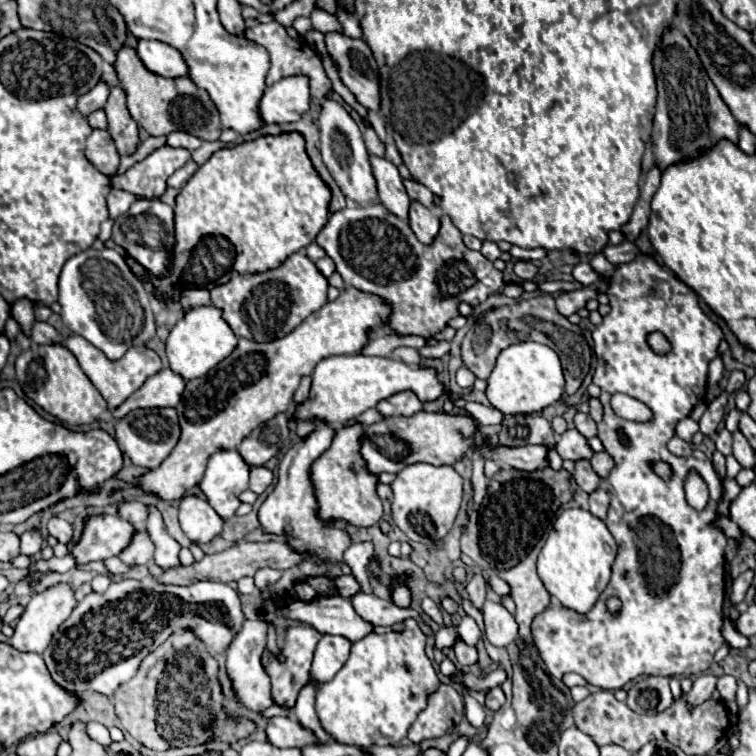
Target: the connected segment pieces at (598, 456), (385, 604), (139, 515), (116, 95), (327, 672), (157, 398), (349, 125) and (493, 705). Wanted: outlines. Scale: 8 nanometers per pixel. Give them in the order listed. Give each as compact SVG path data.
M596 452L596 454L590 458L590 464L592 464L594 472L596 472L600 478L604 478L604 476L608 476L608 472L612 470L614 460L612 460L612 456L610 456L608 452Z
M358 593L358 596L352 598L352 606L356 614L370 622L372 626L392 626L396 622L402 622L404 618L416 618L420 628L430 636L432 628L422 620L422 616L414 608L398 608L388 600L382 600L374 594Z
M122 502L122 504L118 504L118 516L136 526L136 524L146 522L148 512L142 502Z
M112 88L104 106L108 118L108 132L116 144L118 154L128 154L138 144L138 124L132 120L126 108L126 94L122 88Z
M324 634L316 646L312 662L312 678L316 682L328 682L344 666L350 654L350 642L344 636Z
M162 368L158 374L150 376L142 388L138 388L124 404L114 412L114 418L126 416L134 408L164 408L176 406L184 392L184 378L170 368Z
M326 98L320 108L318 116L318 126L320 126L320 148L322 148L322 160L328 166L330 174L338 182L340 190L344 192L346 198L356 200L358 204L368 204L374 202L376 196L376 180L372 176L368 152L362 140L362 132L358 124L352 120L352 116L344 110L344 106L332 98Z
M502 688L488 690L488 694L486 694L486 708L498 710L502 704L504 704L504 692L502 692Z

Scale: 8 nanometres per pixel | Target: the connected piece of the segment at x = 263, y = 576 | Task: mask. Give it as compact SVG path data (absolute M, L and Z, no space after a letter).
M262 568L262 570L258 570L258 572L254 574L254 582L256 582L256 588L258 588L258 590L264 590L266 586L274 584L274 582L276 582L280 576L282 576L282 572L280 572L280 570Z

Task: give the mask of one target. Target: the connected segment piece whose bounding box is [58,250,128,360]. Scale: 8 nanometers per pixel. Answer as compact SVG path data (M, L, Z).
M86 250L86 252L80 252L80 254L72 256L72 258L64 264L64 268L62 268L62 272L60 272L60 282L58 282L58 288L60 288L58 302L60 302L60 306L62 306L60 316L62 316L64 324L66 324L66 326L68 326L74 334L78 334L78 336L86 338L92 346L96 346L98 350L102 350L102 352L106 354L106 358L108 358L108 360L120 360L120 358L126 354L128 346L126 346L126 344L122 344L122 342L114 342L114 340L110 340L110 338L108 338L108 336L100 330L100 324L98 324L98 320L96 320L94 302L88 298L88 294L86 294L86 292L84 292L84 288L82 288L82 274L80 274L80 266L82 266L88 258L90 258L90 252L88 252L88 250Z

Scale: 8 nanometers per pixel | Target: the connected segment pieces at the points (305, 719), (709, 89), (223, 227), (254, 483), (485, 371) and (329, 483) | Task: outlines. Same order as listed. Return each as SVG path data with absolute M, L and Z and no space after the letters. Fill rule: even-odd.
M312 684L302 688L302 692L298 696L298 702L296 702L294 714L296 714L298 722L318 738L320 744L326 744L330 740L330 734L324 732L324 728L320 726L320 720L314 712L314 694L316 694L316 688Z
M670 24L662 32L652 62L658 84L652 148L654 148L654 160L656 164L660 164L660 170L664 170L668 164L676 164L676 160L686 160L688 156L696 156L696 152L710 148L720 138L728 138L734 144L738 142L736 118L732 116L726 102L720 98L696 50L690 46L688 38L674 24Z
M282 132L278 136L260 136L256 140L238 144L234 148L222 148L212 154L212 158L202 164L196 174L184 184L180 194L176 196L176 260L172 264L172 272L168 276L154 278L148 270L144 270L136 260L130 256L126 258L128 266L140 280L152 278L158 292L168 292L170 284L178 282L178 274L194 256L196 244L204 236L224 236L234 246L234 262L230 272L246 274L246 272L264 272L270 268L280 266L290 254L306 248L316 234L326 226L330 218L330 204L332 192L328 184L316 172L312 160L306 154L306 140L300 132Z
M252 468L252 476L250 476L249 486L254 494L262 494L272 482L272 472L268 468Z
M540 294L538 298L520 300L512 306L494 308L488 314L474 320L474 324L470 326L470 332L464 336L464 342L462 342L462 360L464 360L466 368L470 368L476 378L486 380L494 370L494 362L496 362L496 356L500 354L500 350L520 342L522 334L526 336L526 340L546 344L558 352L558 356L562 360L564 376L566 376L566 394L574 394L580 388L580 384L590 368L592 354L590 354L590 346L586 344L586 340L582 336L580 326L568 322L568 318L558 314L558 310L554 306L554 298L550 294Z
M342 426L336 430L332 446L312 464L310 482L318 502L318 518L322 522L344 520L346 524L368 528L378 524L382 518L382 500L376 494L378 478L364 472L364 462L356 448L360 448L360 436L364 434L362 426Z

